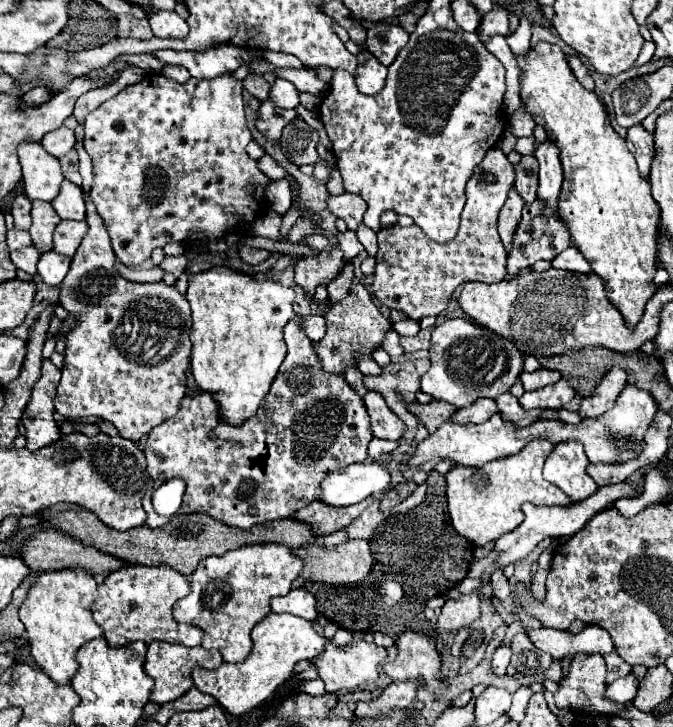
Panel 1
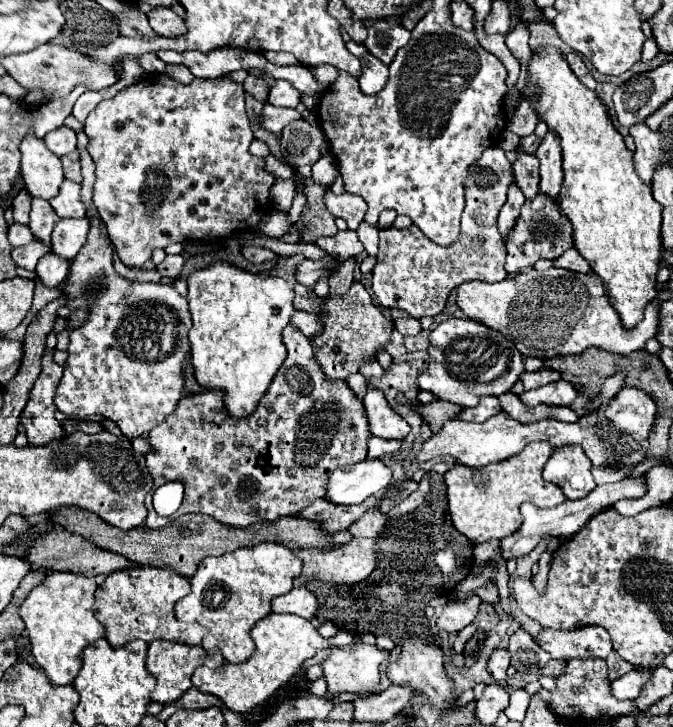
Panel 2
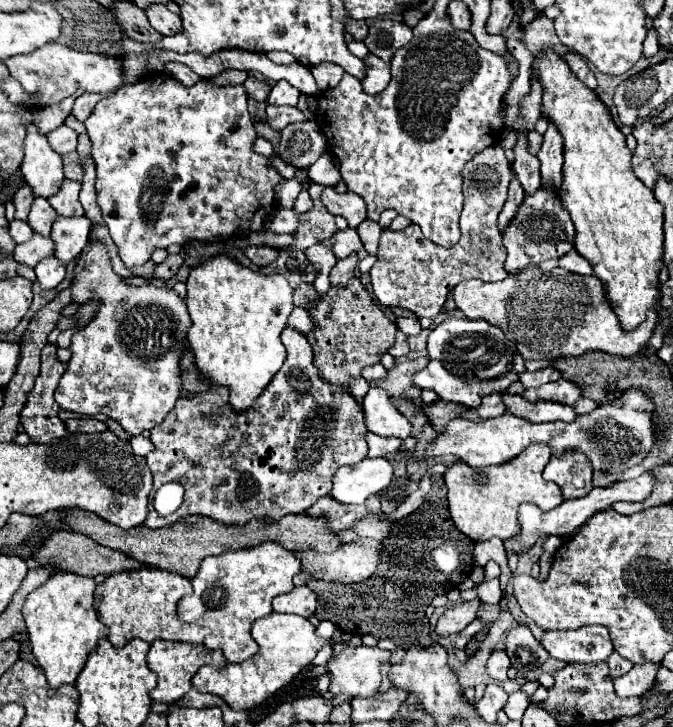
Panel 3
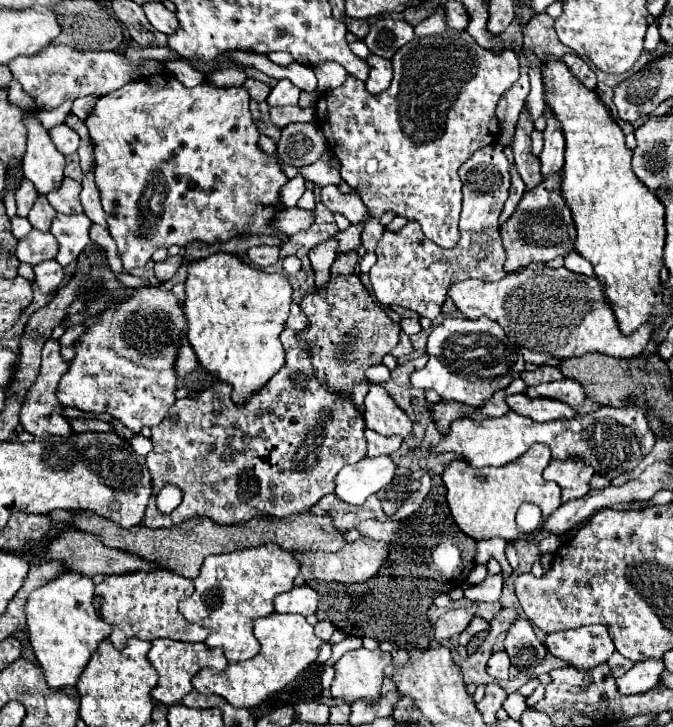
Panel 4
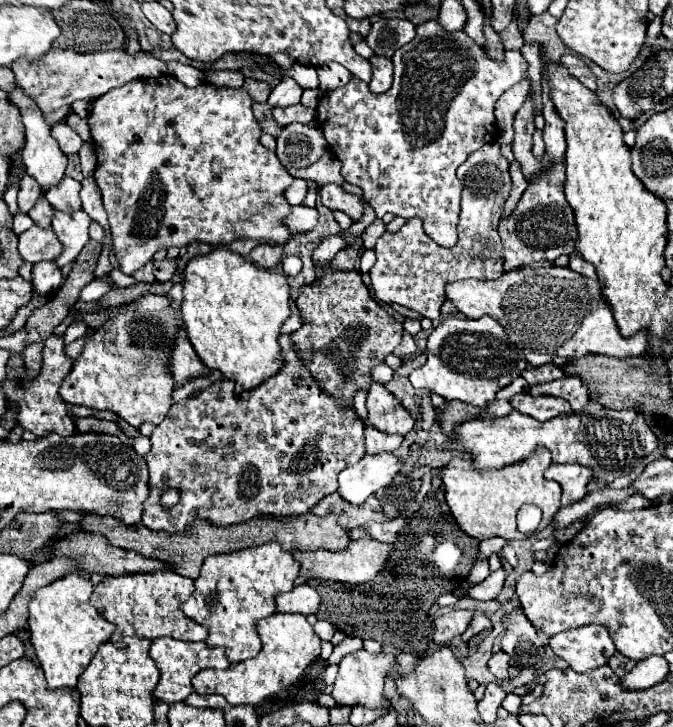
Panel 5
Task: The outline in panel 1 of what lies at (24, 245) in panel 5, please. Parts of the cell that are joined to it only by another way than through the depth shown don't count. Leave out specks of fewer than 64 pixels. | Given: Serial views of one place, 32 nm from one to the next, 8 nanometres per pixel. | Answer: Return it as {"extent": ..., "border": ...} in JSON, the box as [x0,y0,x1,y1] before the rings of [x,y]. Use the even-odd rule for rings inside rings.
{"extent":[10,246,42,276],"border":[[[26,246],[26,248],[20,248],[16,252],[10,252],[10,258],[18,270],[24,270],[24,272],[34,276],[36,274],[36,262],[38,262],[40,254],[42,252],[36,250],[34,246]]]}

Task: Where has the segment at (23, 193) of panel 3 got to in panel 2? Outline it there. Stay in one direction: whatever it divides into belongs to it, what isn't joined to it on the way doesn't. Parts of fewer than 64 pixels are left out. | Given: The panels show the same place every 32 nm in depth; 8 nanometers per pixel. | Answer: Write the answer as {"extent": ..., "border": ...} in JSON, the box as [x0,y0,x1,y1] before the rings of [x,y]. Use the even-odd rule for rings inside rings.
{"extent":[12,190,32,226],"border":[[[26,190],[18,192],[18,196],[14,198],[12,210],[14,210],[14,222],[16,224],[24,224],[24,226],[30,224],[30,218],[28,218],[28,214],[30,214],[30,200],[32,198],[28,198]]]}

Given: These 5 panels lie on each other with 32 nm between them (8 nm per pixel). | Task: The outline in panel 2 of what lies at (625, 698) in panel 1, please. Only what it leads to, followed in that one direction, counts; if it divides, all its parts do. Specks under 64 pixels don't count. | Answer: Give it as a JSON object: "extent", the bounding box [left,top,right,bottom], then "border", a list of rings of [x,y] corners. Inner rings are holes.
{"extent":[610,668,652,700],"border":[[[644,668],[644,670],[632,670],[620,678],[616,678],[610,688],[612,688],[612,696],[616,696],[618,700],[634,700],[642,686],[650,680],[652,668]]]}

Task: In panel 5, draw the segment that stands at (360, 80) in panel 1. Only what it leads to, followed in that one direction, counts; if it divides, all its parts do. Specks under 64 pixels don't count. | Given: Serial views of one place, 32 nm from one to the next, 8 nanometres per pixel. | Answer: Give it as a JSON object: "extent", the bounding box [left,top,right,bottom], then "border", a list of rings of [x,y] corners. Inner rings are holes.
{"extent":[368,56,394,94],"border":[[[372,56],[368,60],[372,64],[372,80],[370,80],[370,92],[382,94],[392,86],[392,76],[394,76],[394,68],[392,68],[392,60],[384,58],[384,56]]]}

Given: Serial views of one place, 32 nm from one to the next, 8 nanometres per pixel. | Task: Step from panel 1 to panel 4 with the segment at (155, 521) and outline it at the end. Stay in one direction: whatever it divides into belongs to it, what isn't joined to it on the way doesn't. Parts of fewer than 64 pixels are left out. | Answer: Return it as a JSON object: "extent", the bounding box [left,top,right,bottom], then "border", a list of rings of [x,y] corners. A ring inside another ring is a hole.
{"extent":[144,330,366,528],"border":[[[284,330],[280,334],[280,340],[284,344],[284,350],[286,350],[286,364],[274,374],[274,378],[260,390],[256,392],[256,396],[252,396],[252,400],[244,406],[236,406],[232,400],[230,400],[230,392],[232,388],[228,384],[222,384],[222,382],[214,382],[208,390],[204,392],[198,392],[198,394],[192,394],[192,396],[186,396],[182,400],[176,400],[176,404],[170,408],[168,416],[152,428],[152,452],[148,452],[146,456],[146,464],[150,468],[150,474],[152,474],[152,490],[154,494],[150,496],[150,502],[148,502],[148,508],[146,508],[146,516],[144,516],[144,526],[148,528],[172,528],[192,516],[206,516],[210,520],[214,520],[216,524],[244,524],[256,516],[272,516],[272,518],[284,518],[288,514],[302,514],[302,512],[308,512],[322,496],[330,494],[334,490],[334,476],[336,472],[346,466],[346,464],[356,464],[360,462],[364,456],[366,456],[366,440],[364,440],[364,418],[362,414],[356,410],[352,398],[348,396],[348,400],[344,400],[344,396],[336,396],[336,392],[328,392],[328,388],[324,388],[324,384],[320,384],[320,380],[316,380],[316,374],[314,374],[314,368],[312,368],[312,362],[310,362],[310,352],[308,346],[298,338],[298,334],[294,330]],[[166,484],[176,484],[182,488],[184,492],[184,498],[182,498],[182,504],[172,512],[172,514],[160,514],[156,510],[156,494],[158,494],[158,488],[160,486],[166,486]]]}

